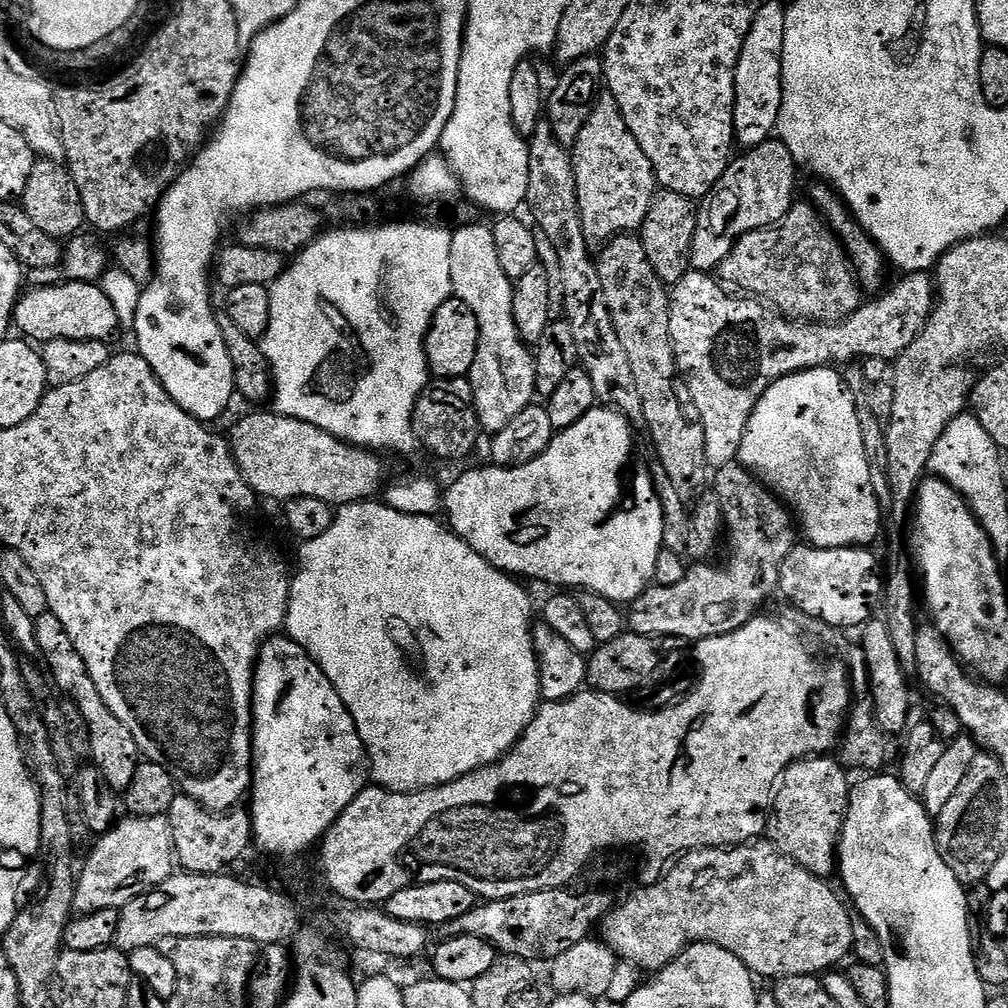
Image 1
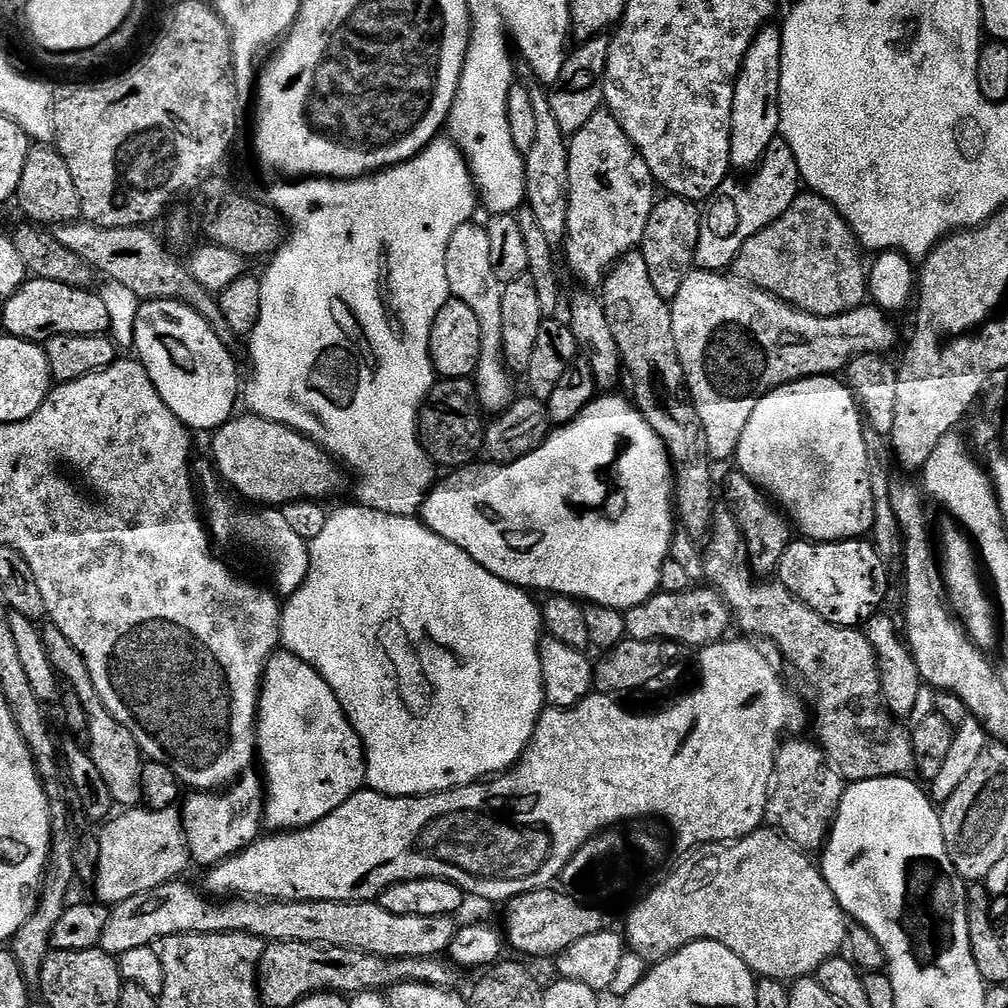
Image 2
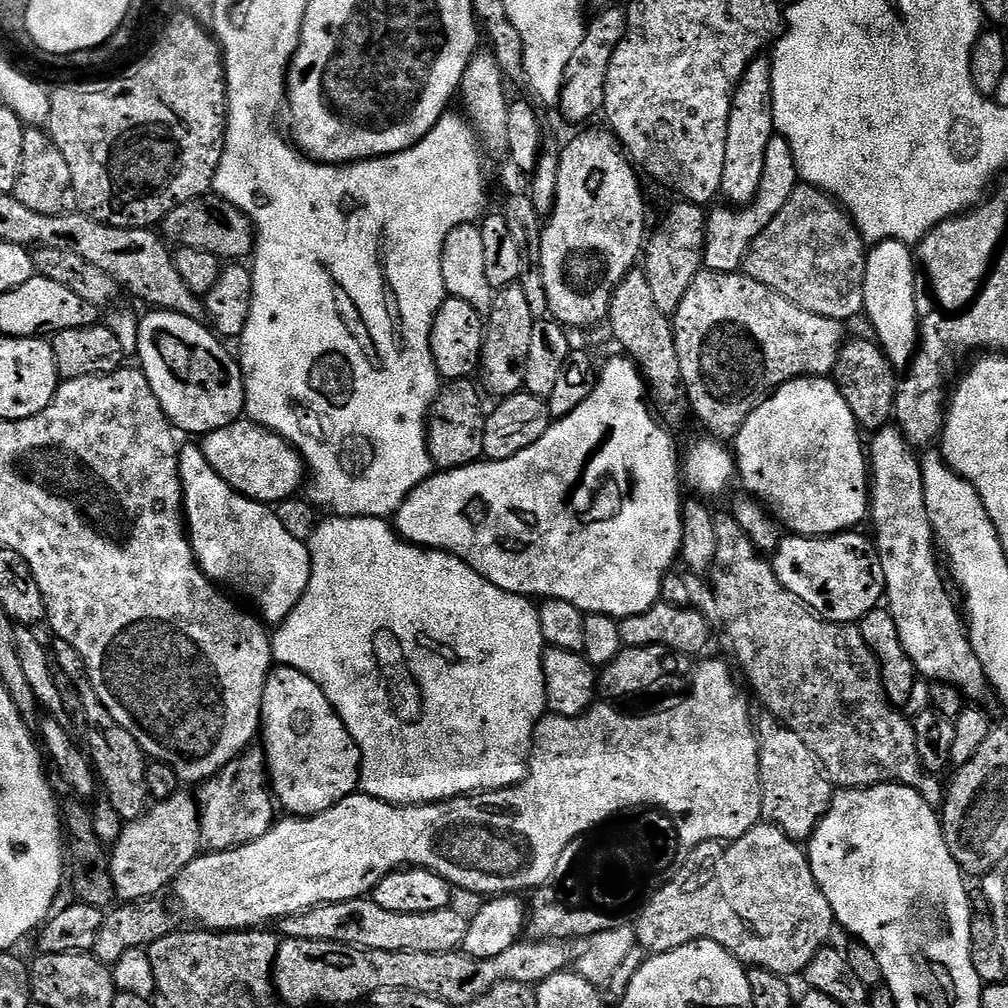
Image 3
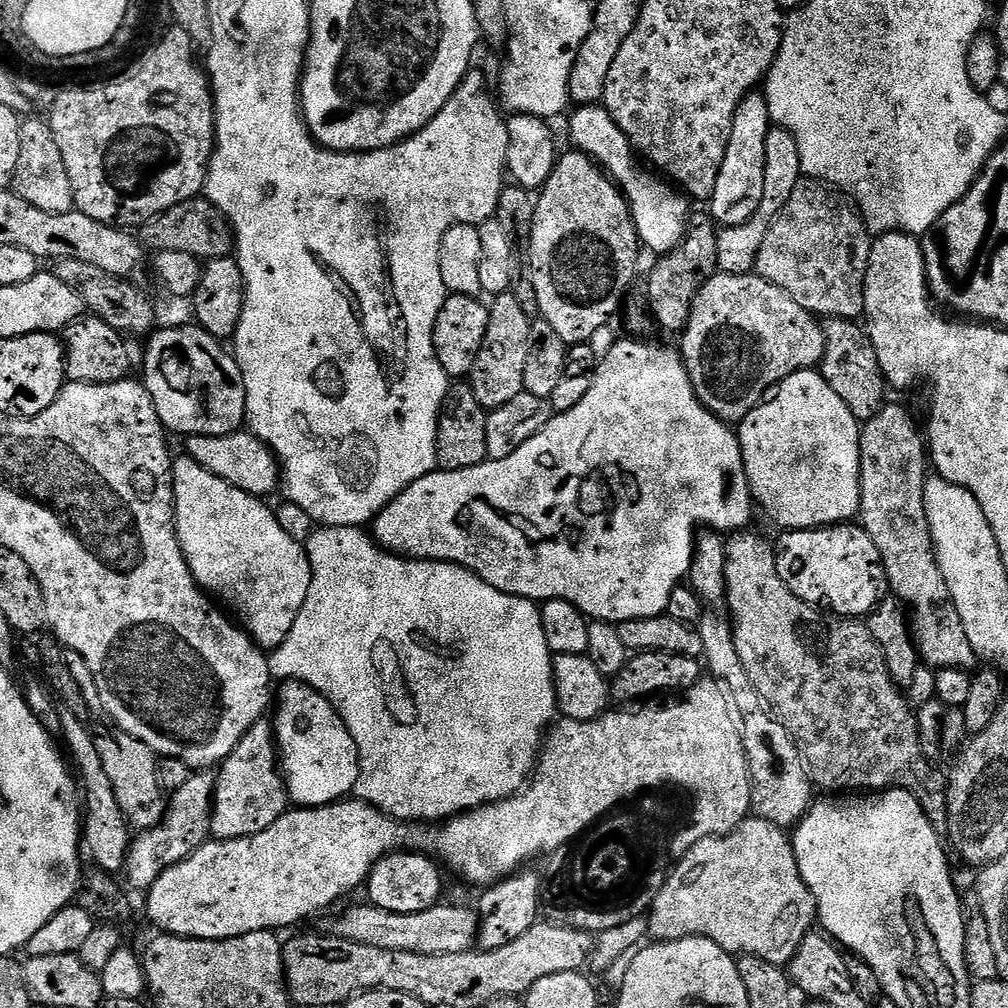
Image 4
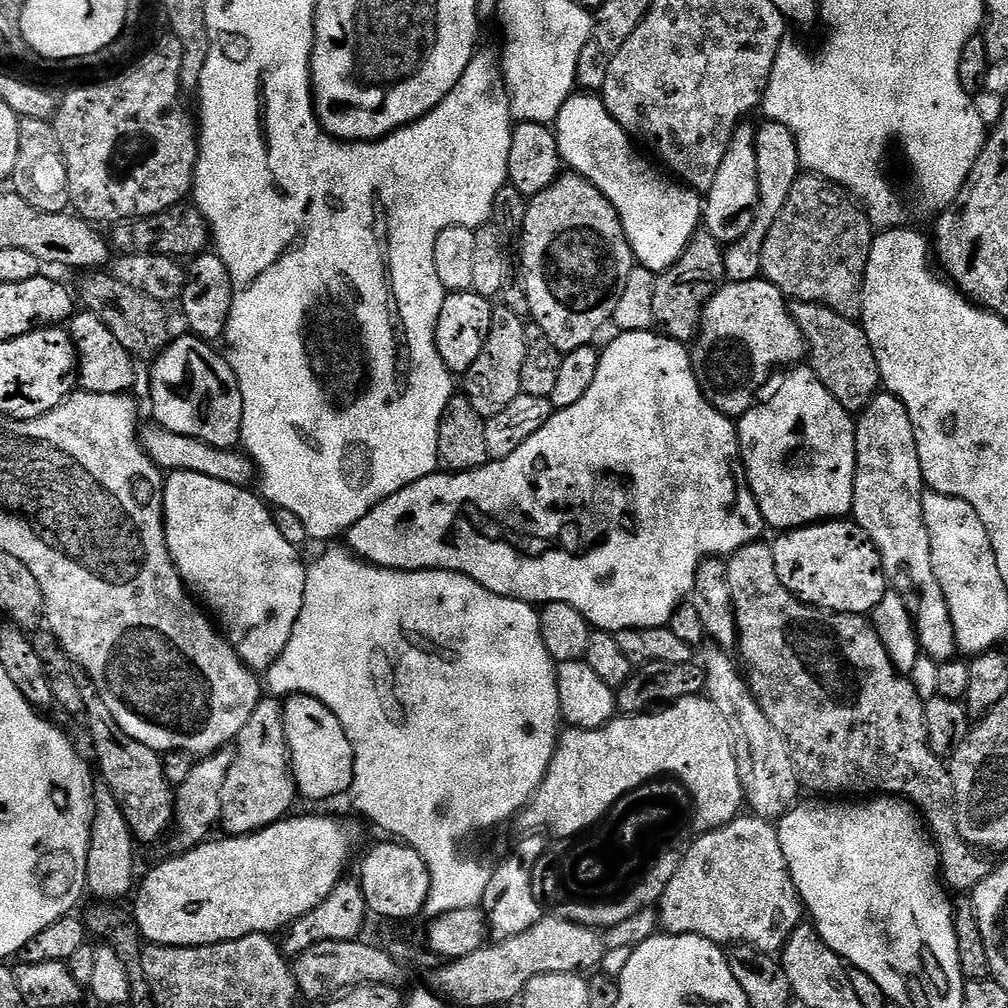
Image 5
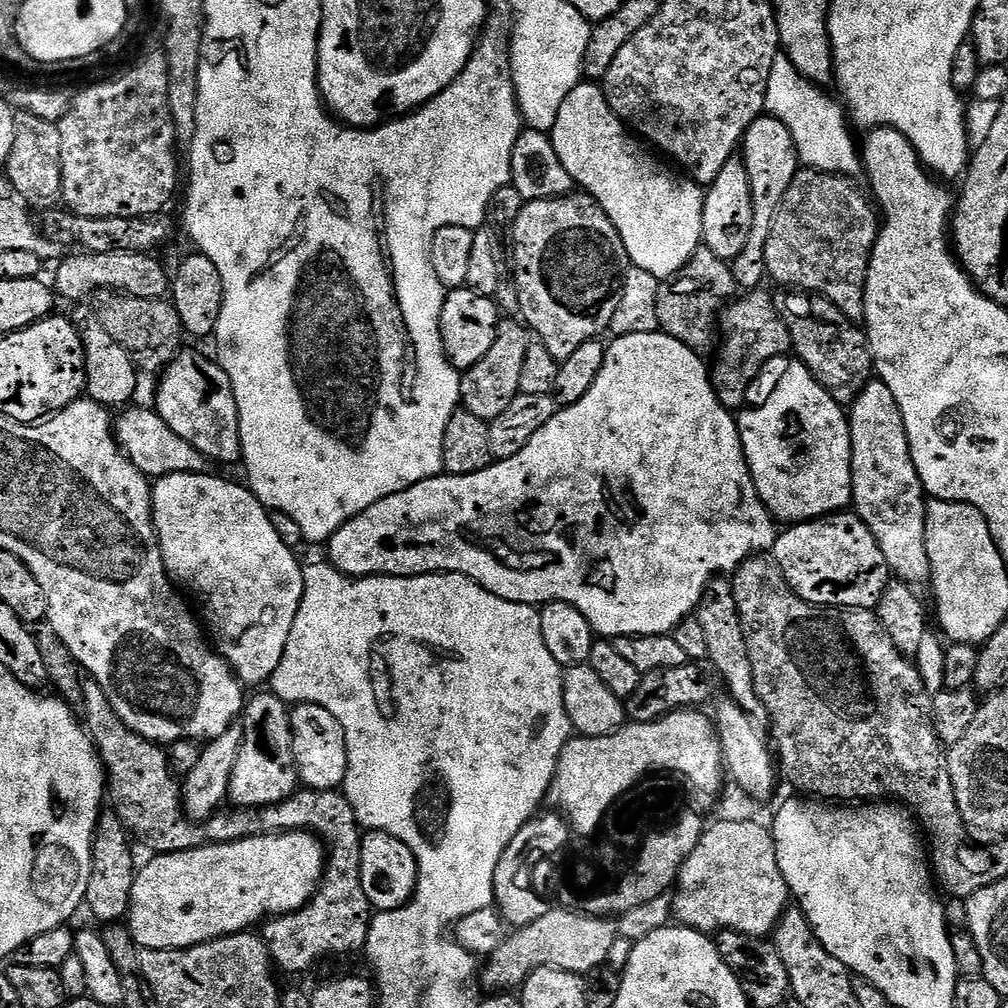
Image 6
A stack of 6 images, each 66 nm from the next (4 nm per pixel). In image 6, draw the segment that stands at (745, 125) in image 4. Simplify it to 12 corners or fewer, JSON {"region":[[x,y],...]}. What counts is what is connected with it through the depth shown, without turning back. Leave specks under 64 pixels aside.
{"region":[[743,159],[707,185],[702,244],[731,262],[746,250],[754,202]]}

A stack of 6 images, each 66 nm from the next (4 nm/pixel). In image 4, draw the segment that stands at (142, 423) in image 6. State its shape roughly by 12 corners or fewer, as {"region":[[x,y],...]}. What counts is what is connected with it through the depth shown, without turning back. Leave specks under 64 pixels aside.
{"region":[[247,430],[187,437],[187,455],[251,496],[282,484],[280,461]]}

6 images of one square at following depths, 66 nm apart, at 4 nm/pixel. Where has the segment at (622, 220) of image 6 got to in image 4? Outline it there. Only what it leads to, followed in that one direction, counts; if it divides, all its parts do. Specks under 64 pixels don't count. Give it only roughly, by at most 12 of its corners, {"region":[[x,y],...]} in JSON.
{"region":[[580,106],[573,145],[624,193],[641,245],[671,252],[689,201],[637,159],[604,107]]}

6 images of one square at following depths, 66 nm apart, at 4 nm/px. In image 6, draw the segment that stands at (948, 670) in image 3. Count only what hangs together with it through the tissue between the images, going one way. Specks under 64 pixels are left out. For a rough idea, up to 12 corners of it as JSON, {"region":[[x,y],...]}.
{"region":[[878,378],[847,413],[852,503],[897,581],[932,579],[926,493]]}

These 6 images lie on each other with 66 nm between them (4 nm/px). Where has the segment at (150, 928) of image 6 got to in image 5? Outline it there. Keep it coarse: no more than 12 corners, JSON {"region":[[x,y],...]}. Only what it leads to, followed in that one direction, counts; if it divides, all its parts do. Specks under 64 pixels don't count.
{"region":[[289,815],[139,881],[148,944],[279,933],[345,879],[352,820]]}

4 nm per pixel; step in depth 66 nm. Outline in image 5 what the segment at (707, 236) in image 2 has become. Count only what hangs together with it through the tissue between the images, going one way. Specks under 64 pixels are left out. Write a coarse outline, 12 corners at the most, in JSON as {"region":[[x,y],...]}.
{"region":[[756,128],[754,226],[724,248],[731,282],[761,279],[762,246],[802,175],[796,134]]}

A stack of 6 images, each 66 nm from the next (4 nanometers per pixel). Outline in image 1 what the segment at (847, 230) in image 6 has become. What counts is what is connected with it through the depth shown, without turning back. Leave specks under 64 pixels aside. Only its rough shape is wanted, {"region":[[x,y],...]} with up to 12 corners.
{"region":[[811,202],[741,238],[720,264],[794,320],[858,306],[848,253]]}

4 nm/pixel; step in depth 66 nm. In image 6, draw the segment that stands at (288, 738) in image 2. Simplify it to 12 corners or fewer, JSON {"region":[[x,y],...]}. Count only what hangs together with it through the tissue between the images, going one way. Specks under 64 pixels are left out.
{"region":[[322,706],[291,709],[300,784],[343,785],[348,743]]}

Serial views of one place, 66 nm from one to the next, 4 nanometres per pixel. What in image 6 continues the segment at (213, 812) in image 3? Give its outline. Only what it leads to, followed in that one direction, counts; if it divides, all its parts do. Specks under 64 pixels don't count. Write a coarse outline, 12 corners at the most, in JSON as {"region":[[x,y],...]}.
{"region":[[271,690],[244,705],[230,774],[236,810],[298,791],[289,705]]}

